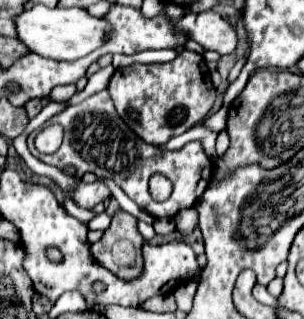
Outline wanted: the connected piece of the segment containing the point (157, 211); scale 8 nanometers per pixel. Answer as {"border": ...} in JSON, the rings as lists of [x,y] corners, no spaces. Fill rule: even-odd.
{"border":[[[101,90],[81,104],[73,104],[63,112],[49,118],[45,124],[61,124],[65,128],[65,138],[61,148],[55,154],[41,154],[33,146],[35,132],[29,134],[27,146],[35,158],[55,166],[59,170],[75,168],[75,178],[81,178],[85,172],[93,172],[97,178],[113,180],[135,204],[147,210],[153,218],[173,218],[177,212],[191,208],[213,178],[213,164],[203,152],[199,141],[191,141],[179,150],[161,150],[159,146],[145,144],[117,114],[109,92]],[[153,174],[163,174],[173,182],[173,194],[165,202],[155,202],[149,194],[149,178]]]}

